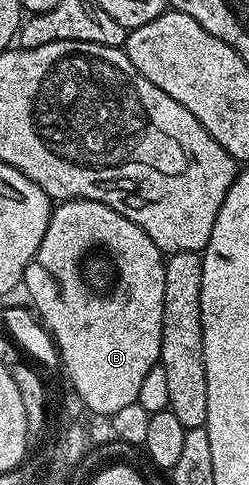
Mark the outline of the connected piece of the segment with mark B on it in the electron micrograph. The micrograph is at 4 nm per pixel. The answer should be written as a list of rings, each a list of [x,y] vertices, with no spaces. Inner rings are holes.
[[[67,199],[52,208],[47,233],[43,233],[43,241],[25,270],[23,287],[33,298],[32,310],[52,335],[60,352],[64,374],[76,380],[85,401],[97,411],[115,414],[119,409],[136,403],[143,377],[158,366],[164,284],[163,253],[155,241],[135,225],[135,221],[127,221],[127,217],[99,201]]]

